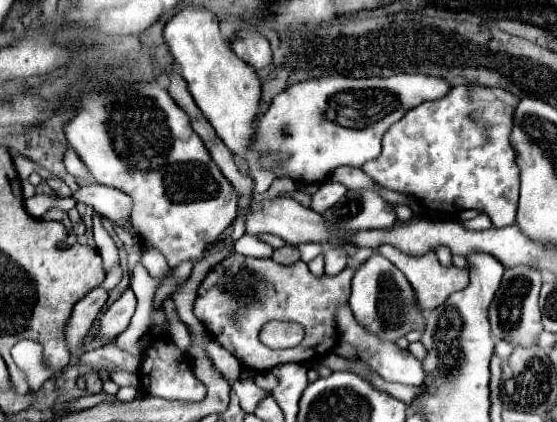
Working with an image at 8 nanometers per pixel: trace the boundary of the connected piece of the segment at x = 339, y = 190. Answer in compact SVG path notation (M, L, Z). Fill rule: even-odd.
M327 181L321 185L321 189L313 195L313 203L311 203L311 209L317 211L317 213L323 213L325 209L333 207L343 195L347 193L347 187L341 185L341 183L333 183L333 181Z

